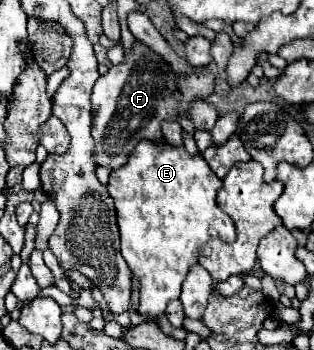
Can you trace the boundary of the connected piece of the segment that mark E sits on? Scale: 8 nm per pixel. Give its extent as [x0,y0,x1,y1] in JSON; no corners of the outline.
[107,139,235,319]

